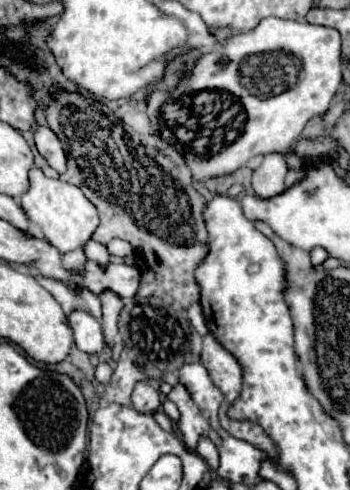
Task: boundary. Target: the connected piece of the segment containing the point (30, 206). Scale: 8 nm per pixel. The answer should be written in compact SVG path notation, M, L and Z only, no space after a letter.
M36 166L28 172L28 176L30 176L30 188L20 196L20 206L24 208L34 230L38 230L62 254L82 248L98 228L98 212L94 210L94 204L82 194L82 190L78 190L78 186L46 178L42 170Z

